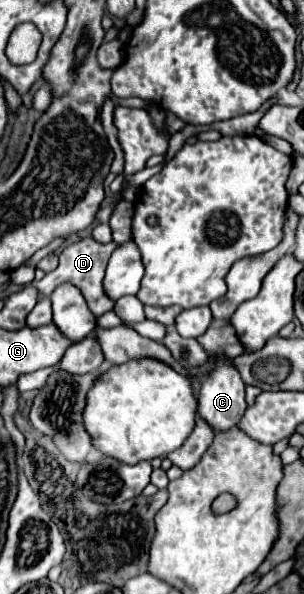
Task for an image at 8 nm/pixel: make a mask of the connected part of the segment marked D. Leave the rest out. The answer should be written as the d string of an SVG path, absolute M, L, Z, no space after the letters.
M86 237L86 239L78 241L78 243L66 245L66 247L62 249L62 253L60 253L60 263L58 263L58 267L56 267L54 271L46 273L44 279L32 281L30 285L38 291L40 297L50 297L50 293L52 293L58 285L70 283L70 285L74 285L74 287L78 287L78 289L82 291L82 295L86 297L88 309L98 317L98 315L102 315L102 313L106 313L106 311L110 311L110 309L114 307L114 301L110 301L110 299L104 295L104 289L102 289L104 269L106 269L106 263L108 263L108 259L110 259L110 255L112 255L114 249L116 249L116 243L114 243L114 241L108 243L108 245L100 245L100 243L96 243L92 237Z

